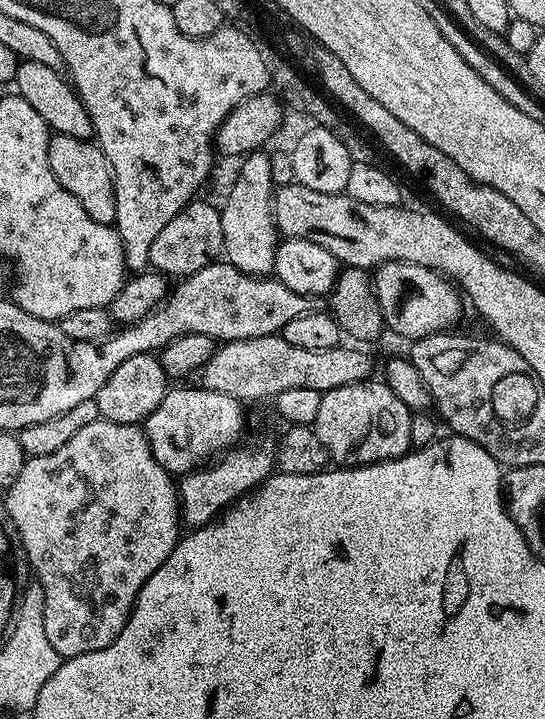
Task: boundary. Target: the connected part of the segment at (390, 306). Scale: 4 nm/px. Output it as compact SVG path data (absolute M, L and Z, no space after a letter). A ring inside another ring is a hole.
M386 262L375 269L374 287L389 333L397 332L408 342L415 342L434 332L446 332L457 327L461 293L441 273L431 268L410 262Z

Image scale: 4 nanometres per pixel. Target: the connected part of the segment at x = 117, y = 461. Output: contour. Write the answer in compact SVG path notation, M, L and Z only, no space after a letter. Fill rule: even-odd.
M103 418L90 422L54 454L27 457L6 494L4 508L20 535L19 547L24 547L36 571L35 579L44 591L50 646L62 658L110 646L122 634L146 578L170 558L182 535L177 481L154 458L143 427L115 424Z

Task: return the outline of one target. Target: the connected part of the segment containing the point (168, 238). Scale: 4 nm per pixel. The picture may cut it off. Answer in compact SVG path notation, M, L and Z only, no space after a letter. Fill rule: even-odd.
M193 198L181 212L174 214L150 244L149 265L165 277L183 278L194 274L213 263L224 251L220 208L200 199Z

